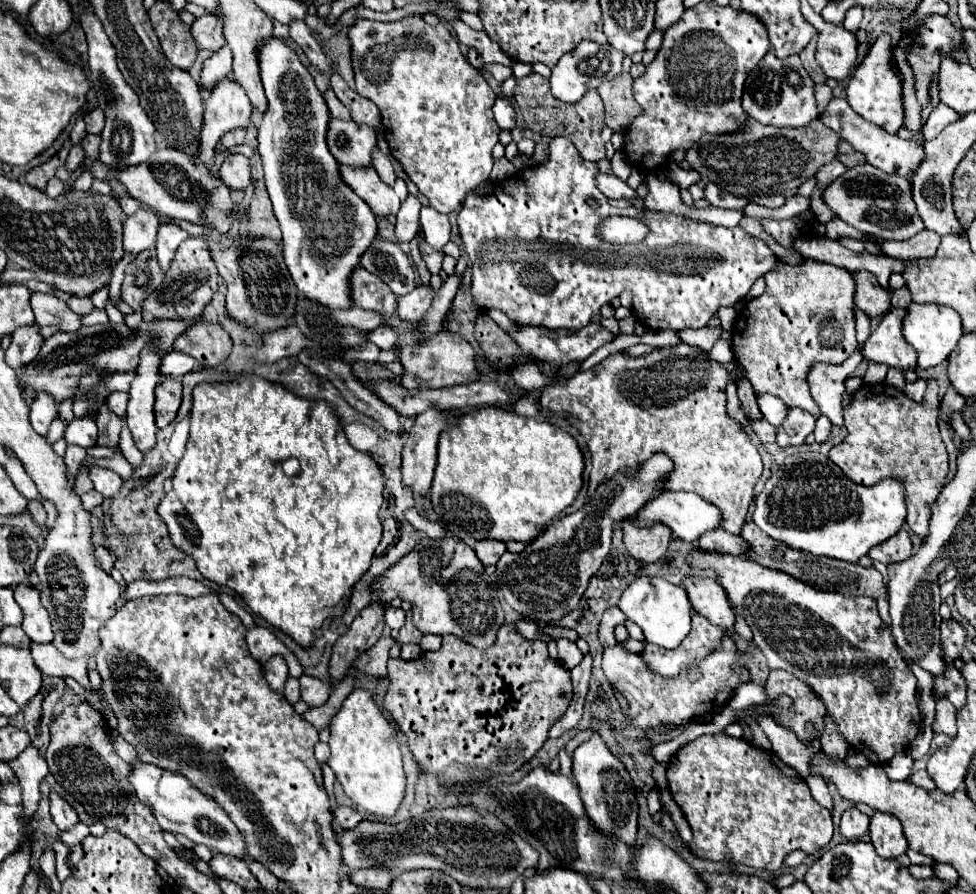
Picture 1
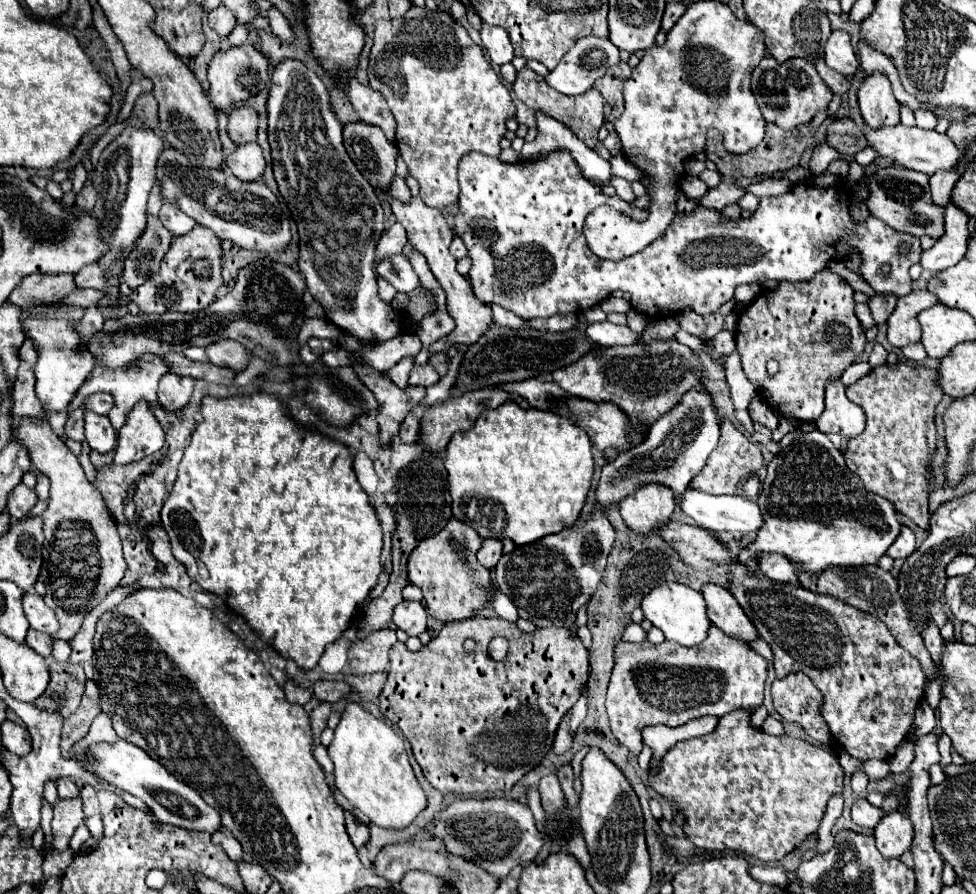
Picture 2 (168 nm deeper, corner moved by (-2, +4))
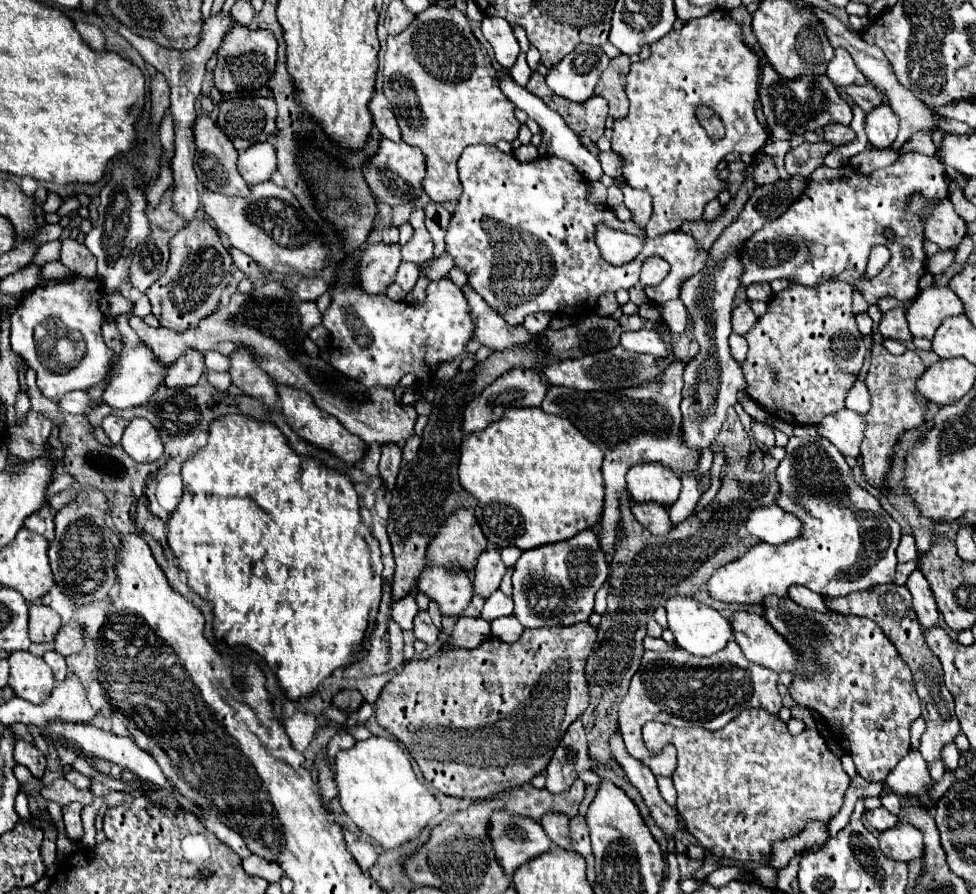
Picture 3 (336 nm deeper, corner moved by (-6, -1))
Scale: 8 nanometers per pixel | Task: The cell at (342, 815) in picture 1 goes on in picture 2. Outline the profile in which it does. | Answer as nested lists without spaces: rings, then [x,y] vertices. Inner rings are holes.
[[[346,812],[346,830],[356,848],[360,848],[362,844],[368,842],[368,826],[364,822],[356,820],[356,816],[352,812]]]

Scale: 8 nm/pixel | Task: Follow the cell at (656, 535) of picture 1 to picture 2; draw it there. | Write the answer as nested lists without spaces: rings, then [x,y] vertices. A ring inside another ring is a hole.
[[[646,484],[638,488],[636,494],[622,500],[620,514],[622,520],[636,536],[658,534],[660,526],[670,522],[676,508],[674,492],[660,484]]]

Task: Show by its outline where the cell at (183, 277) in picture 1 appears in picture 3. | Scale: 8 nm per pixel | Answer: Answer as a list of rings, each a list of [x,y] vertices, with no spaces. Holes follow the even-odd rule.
[[[206,219],[190,221],[170,241],[170,263],[166,273],[152,285],[156,293],[150,299],[152,313],[158,317],[162,327],[172,331],[194,329],[204,317],[212,315],[220,303],[222,291],[232,279],[232,257],[224,249],[220,233]]]

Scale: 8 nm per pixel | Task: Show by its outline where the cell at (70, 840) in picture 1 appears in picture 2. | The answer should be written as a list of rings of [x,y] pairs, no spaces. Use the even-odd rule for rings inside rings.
[[[80,798],[58,800],[54,804],[52,832],[54,832],[56,850],[66,850],[68,848],[68,840],[76,832],[76,828],[80,826],[82,820],[84,820],[84,812],[82,812]]]

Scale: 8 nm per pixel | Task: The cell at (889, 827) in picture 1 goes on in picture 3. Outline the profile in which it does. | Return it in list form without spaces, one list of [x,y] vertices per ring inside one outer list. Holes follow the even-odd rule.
[[[898,821],[896,827],[880,833],[880,849],[886,857],[908,863],[922,857],[922,833],[908,821]]]

